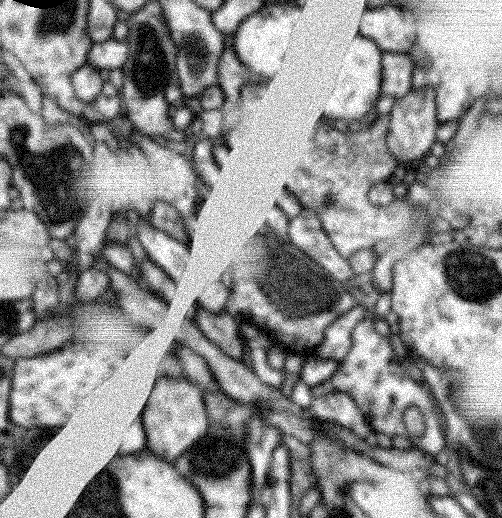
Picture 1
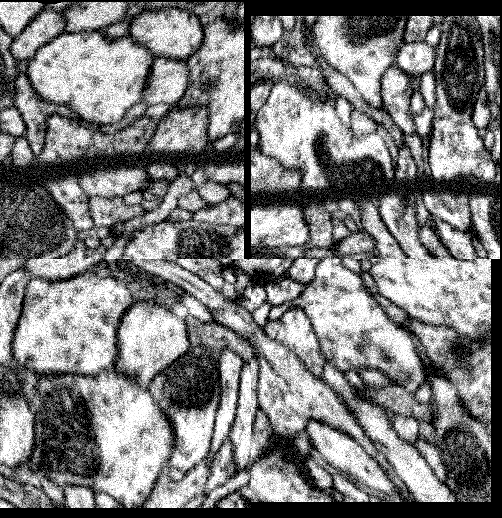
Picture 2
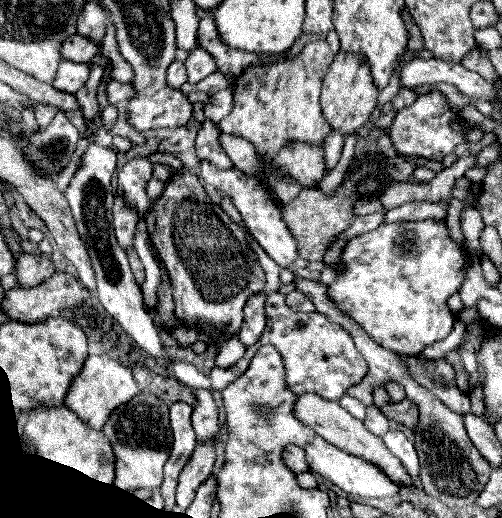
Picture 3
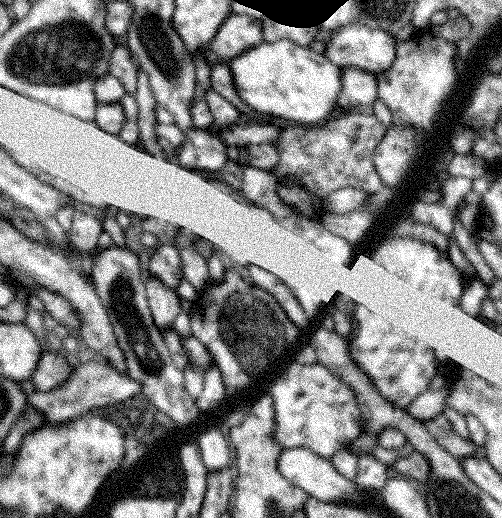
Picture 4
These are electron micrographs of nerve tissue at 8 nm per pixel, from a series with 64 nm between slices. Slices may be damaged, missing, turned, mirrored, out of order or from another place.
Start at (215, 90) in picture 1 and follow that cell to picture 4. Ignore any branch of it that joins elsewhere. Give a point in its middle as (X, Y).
(222, 111)

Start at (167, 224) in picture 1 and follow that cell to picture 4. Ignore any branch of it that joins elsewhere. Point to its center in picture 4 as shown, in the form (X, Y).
(166, 265)

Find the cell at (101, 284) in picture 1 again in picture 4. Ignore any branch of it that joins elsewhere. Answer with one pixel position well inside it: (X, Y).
(54, 369)

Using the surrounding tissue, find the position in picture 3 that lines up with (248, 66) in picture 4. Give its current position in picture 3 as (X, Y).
(227, 8)

